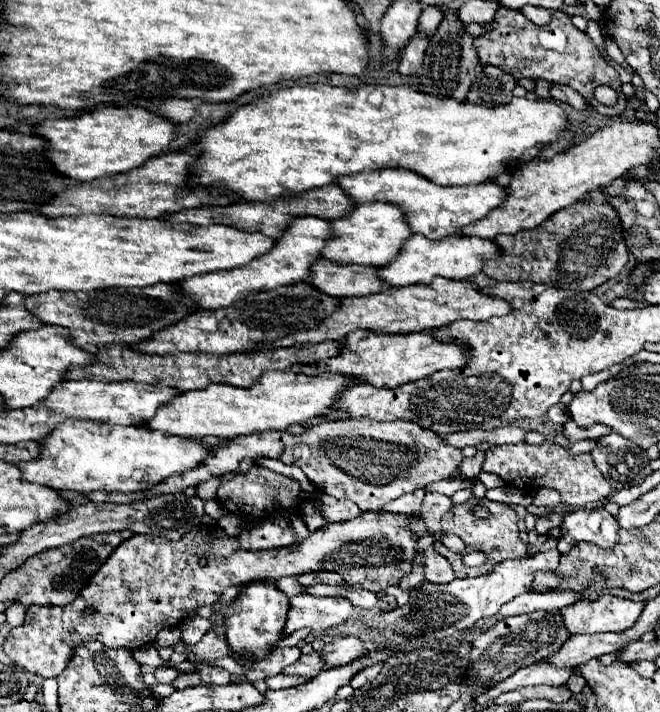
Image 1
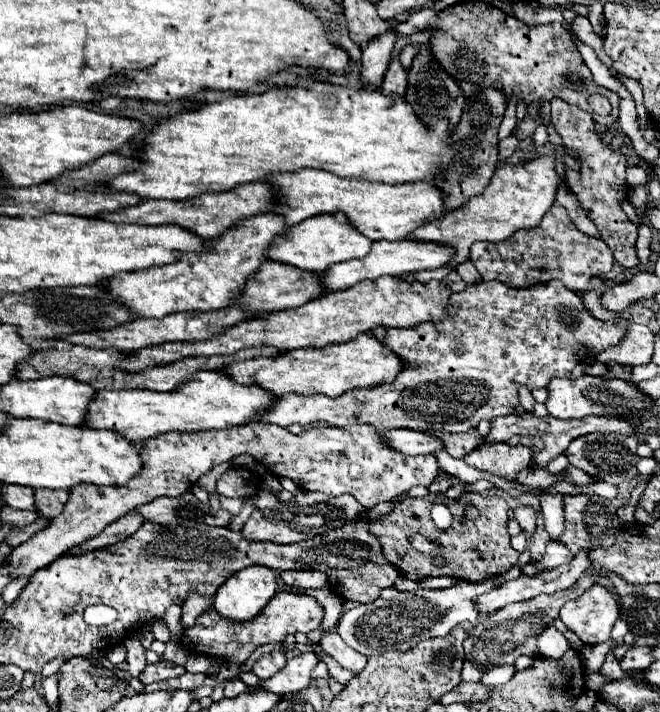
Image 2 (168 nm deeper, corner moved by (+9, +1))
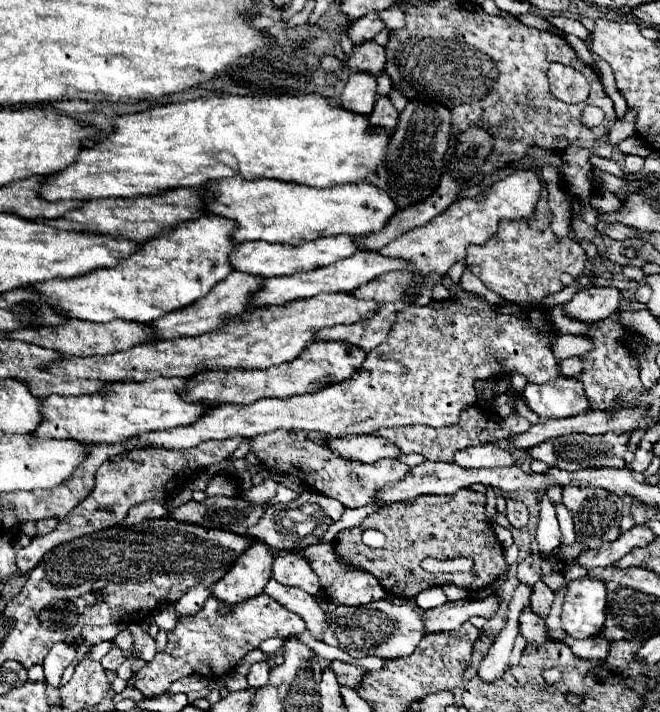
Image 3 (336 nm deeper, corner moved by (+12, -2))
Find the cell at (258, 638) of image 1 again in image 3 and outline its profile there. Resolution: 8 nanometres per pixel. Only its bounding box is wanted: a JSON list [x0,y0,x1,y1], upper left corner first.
[210,541,274,605]

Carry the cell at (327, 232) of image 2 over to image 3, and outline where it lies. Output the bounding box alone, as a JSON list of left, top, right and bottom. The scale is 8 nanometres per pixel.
[230,235,358,277]

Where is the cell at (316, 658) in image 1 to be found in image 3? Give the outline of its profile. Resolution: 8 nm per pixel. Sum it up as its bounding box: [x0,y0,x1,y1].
[246,661,272,687]

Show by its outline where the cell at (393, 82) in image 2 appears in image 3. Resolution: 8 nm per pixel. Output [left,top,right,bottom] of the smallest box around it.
[370,95,398,131]

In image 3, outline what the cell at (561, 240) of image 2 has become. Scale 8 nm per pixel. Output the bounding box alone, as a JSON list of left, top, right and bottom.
[466,195,586,305]

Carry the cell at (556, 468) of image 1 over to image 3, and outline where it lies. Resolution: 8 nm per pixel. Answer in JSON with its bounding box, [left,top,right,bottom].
[454,443,516,467]

